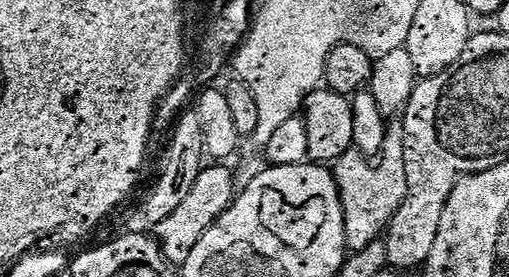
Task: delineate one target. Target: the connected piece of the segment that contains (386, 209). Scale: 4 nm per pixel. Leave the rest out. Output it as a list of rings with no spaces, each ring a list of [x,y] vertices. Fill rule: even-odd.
[[[391,125],[386,132],[386,143],[378,162],[373,166],[367,155],[351,148],[342,155],[340,189],[342,207],[346,213],[346,245],[351,251],[367,249],[383,237],[394,213],[406,199],[406,140],[401,125]],[[379,161],[379,162],[378,162]]]

